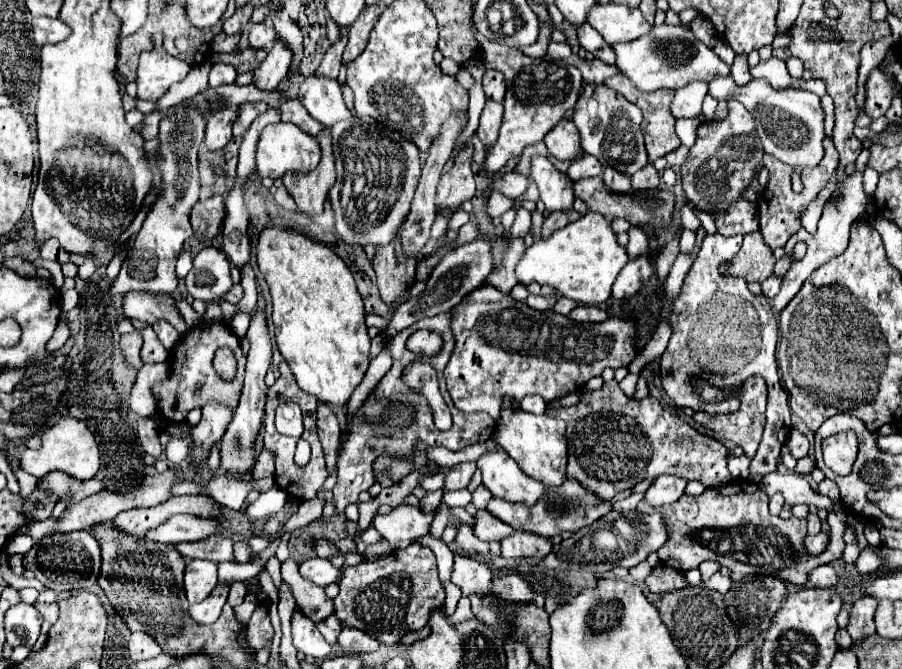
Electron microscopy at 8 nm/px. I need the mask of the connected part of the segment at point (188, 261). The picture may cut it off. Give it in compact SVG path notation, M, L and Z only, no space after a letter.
M183 249L176 263L176 274L179 279L184 279L193 267L192 252L190 249Z

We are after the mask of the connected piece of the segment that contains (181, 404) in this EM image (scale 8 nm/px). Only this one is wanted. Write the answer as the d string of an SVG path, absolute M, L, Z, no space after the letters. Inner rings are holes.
M200 323L198 327L194 327L184 339L180 339L180 343L176 345L174 353L172 353L172 375L168 381L164 383L156 383L154 385L154 395L158 397L158 409L160 413L170 419L170 421L186 421L186 415L190 409L194 407L202 407L208 399L218 399L224 401L230 407L238 405L238 397L240 397L240 389L242 389L242 381L244 381L244 365L246 365L246 357L240 351L240 341L234 335L234 331L230 327L226 327L224 323ZM228 347L230 351L234 351L234 357L238 361L238 369L236 369L236 377L232 381L224 381L216 371L214 371L214 355L218 349Z

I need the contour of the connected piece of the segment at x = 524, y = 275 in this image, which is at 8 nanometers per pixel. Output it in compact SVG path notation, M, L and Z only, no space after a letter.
M588 211L548 239L532 243L516 267L516 277L522 285L532 281L546 283L554 287L558 295L578 301L578 305L602 305L610 299L612 283L626 263L628 253L618 243L610 223L600 213Z

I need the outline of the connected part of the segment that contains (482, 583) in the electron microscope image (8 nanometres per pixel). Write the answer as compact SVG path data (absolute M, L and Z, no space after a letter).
M454 555L452 583L456 587L460 587L462 597L488 595L490 579L492 579L492 571L488 569L488 565L482 559Z

